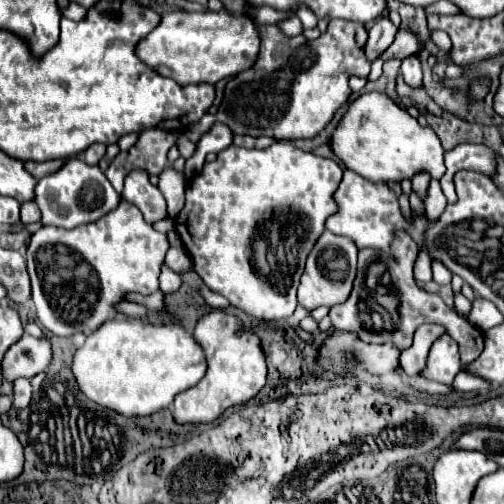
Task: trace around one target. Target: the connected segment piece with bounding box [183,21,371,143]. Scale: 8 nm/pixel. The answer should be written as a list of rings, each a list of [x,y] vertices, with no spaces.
[[[331,21],[327,31],[313,41],[307,41],[303,35],[297,37],[285,37],[275,25],[257,25],[259,37],[261,37],[261,49],[251,69],[237,73],[233,79],[227,81],[223,101],[219,105],[219,111],[215,115],[205,115],[201,121],[193,123],[183,131],[183,135],[197,143],[203,133],[207,133],[213,123],[225,123],[235,135],[271,135],[271,137],[285,137],[285,139],[311,139],[317,133],[321,133],[327,123],[333,119],[335,111],[347,103],[352,90],[348,85],[349,77],[359,75],[368,78],[371,70],[371,62],[363,57],[363,45],[367,41],[367,31],[361,23],[353,21]]]

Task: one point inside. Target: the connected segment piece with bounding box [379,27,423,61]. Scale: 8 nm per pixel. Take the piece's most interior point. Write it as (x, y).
(406, 42)

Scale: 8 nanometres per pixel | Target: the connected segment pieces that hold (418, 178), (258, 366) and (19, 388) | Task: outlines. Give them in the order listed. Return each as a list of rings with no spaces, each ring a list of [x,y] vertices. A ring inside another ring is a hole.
[[[419,173],[419,175],[415,175],[415,177],[411,179],[411,183],[413,183],[413,191],[421,197],[421,201],[427,197],[429,181],[431,181],[431,177],[429,177],[427,173]]]
[[[213,309],[205,313],[193,329],[193,337],[205,353],[207,373],[195,387],[175,397],[173,419],[179,425],[213,423],[229,407],[241,405],[253,399],[263,389],[265,377],[267,377],[267,367],[265,367],[265,357],[259,345],[259,337],[243,329],[243,323],[235,315],[229,315],[221,309]]]
[[[21,379],[13,383],[13,407],[15,409],[25,409],[31,401],[31,383],[29,379]]]

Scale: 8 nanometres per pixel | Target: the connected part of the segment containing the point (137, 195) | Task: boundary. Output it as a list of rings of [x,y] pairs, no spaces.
[[[133,169],[125,177],[125,189],[121,197],[129,203],[133,203],[145,217],[149,225],[155,221],[161,221],[167,217],[167,203],[159,187],[151,185],[149,173],[145,169]]]

